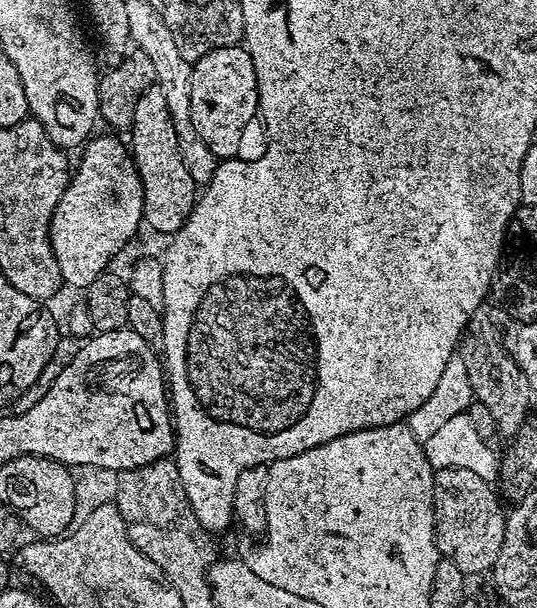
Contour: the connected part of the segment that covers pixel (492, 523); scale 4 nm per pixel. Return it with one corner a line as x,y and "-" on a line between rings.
436,469
433,474
433,534
437,538
438,553
455,562
461,572
488,573
499,554
499,546
503,546
507,512
504,507
501,509
500,503
494,485
473,470

